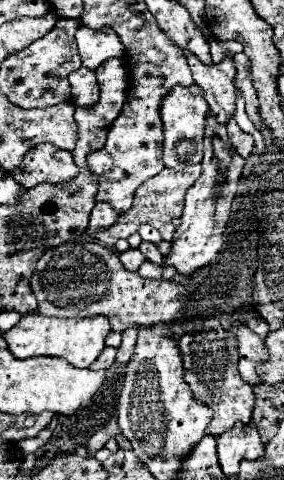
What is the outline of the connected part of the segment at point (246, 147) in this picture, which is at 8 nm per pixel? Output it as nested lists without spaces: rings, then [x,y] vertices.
[[[231,119],[231,123],[227,123],[227,131],[229,131],[229,139],[237,147],[237,151],[243,157],[247,157],[253,151],[253,135],[245,133],[233,119]]]

